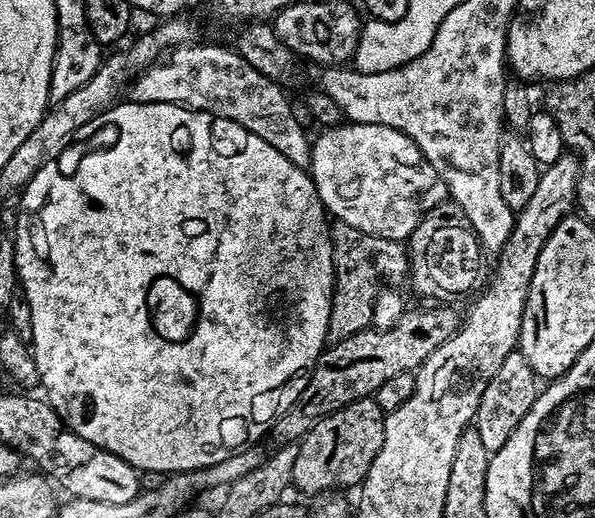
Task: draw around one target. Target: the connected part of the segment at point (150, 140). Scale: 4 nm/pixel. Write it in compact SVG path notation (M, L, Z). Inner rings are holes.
M150 101L147 103L131 103L132 105L122 105L116 103L111 108L105 110L102 116L93 118L91 128L104 129L108 133L116 132L116 138L112 141L112 146L105 153L100 153L96 157L96 165L100 169L108 169L111 165L125 165L128 168L129 181L125 183L121 193L112 193L109 197L104 197L101 201L95 201L90 194L84 193L80 186L80 169L72 165L69 169L63 169L60 163L45 163L41 169L34 174L27 185L19 194L20 214L16 217L16 276L22 296L30 303L30 319L32 320L32 339L30 348L33 359L36 360L40 385L45 389L46 400L55 409L56 413L64 421L69 429L73 429L82 439L126 459L137 471L149 469L150 471L162 471L169 475L182 473L190 469L205 469L214 463L222 463L222 459L231 457L233 453L245 448L249 442L256 443L260 436L269 432L270 426L284 410L288 409L302 395L306 383L316 366L316 360L326 348L328 339L328 320L330 319L330 307L332 306L332 286L334 284L334 274L332 272L332 238L330 236L330 225L326 218L324 204L316 196L316 184L311 176L301 166L290 163L282 151L274 151L270 143L258 139L250 131L246 131L238 123L234 123L225 117L213 117L210 113L200 113L197 109L186 109L183 105L171 105L170 103L158 103Z

